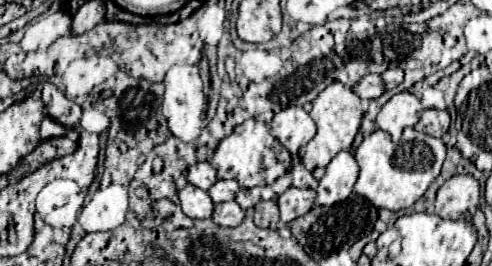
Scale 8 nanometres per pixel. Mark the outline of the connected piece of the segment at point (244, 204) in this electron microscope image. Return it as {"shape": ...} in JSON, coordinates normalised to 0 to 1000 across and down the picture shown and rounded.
{"shape":[[[528,703],[488,711],[484,733],[480,733],[480,763],[484,763],[492,786],[508,786],[508,778],[516,778],[516,771],[528,756],[528,726],[533,726]]]}

